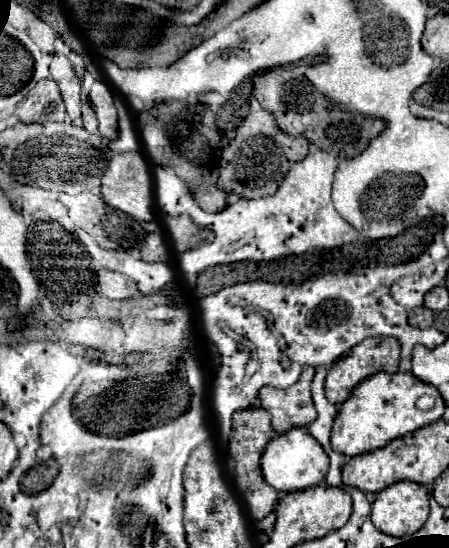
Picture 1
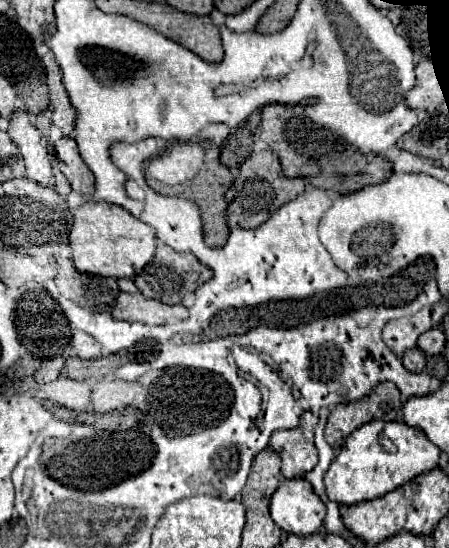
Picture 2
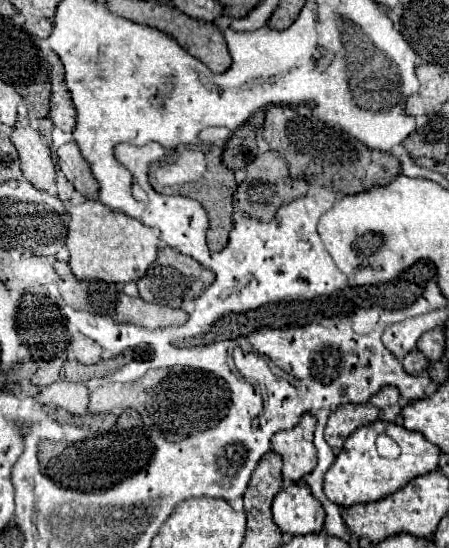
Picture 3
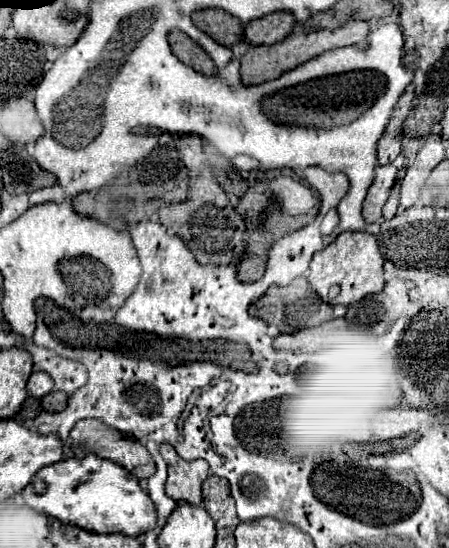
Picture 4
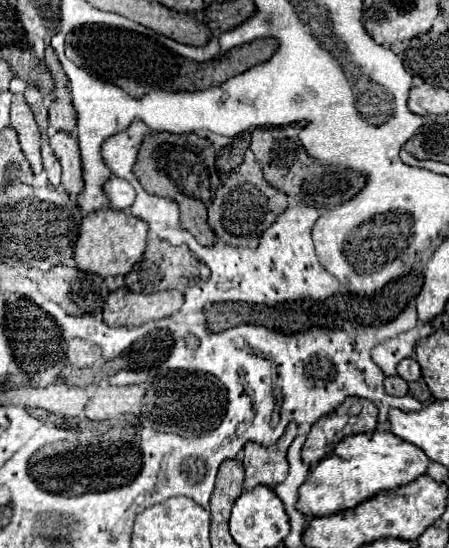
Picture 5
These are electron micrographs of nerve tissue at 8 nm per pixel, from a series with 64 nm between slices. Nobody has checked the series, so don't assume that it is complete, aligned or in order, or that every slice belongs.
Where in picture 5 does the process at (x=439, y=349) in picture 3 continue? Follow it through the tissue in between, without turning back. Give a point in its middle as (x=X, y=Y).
(x=409, y=372)

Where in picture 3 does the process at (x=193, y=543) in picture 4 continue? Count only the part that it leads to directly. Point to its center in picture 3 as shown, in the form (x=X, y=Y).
(x=297, y=511)

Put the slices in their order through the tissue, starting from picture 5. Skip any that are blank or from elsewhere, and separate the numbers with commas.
5, 1, 4, 2, 3

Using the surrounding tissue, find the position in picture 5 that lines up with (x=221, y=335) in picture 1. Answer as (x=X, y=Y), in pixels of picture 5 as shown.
(x=231, y=381)

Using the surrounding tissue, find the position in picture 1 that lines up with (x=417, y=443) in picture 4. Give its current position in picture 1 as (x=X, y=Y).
(x=73, y=358)

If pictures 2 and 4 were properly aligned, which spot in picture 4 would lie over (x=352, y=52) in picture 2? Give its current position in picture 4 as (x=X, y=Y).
(x=100, y=86)

